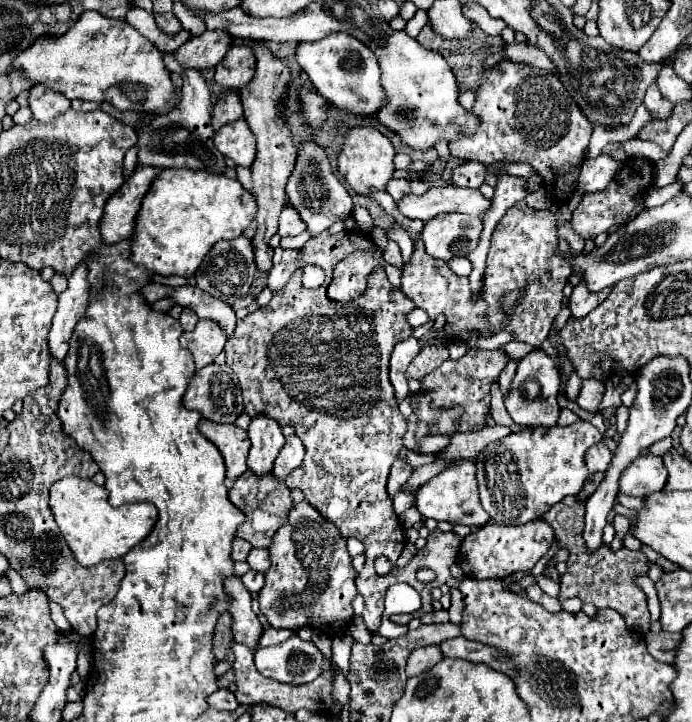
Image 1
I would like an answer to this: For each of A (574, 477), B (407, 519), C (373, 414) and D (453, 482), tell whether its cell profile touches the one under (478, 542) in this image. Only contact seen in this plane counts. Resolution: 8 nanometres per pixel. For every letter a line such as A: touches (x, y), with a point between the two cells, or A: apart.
A: touches (513, 525)
B: apart
C: touches (459, 549)
D: touches (484, 524)

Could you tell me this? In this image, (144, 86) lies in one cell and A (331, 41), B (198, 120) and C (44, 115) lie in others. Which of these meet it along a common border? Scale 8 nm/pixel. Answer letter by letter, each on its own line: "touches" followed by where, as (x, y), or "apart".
A: apart
B: touches (172, 108)
C: touches (54, 91)

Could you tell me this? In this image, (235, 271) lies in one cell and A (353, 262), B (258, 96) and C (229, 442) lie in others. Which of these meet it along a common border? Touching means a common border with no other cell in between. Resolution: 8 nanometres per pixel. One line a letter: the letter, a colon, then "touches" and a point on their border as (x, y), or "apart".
A: apart
B: touches (254, 253)
C: apart

